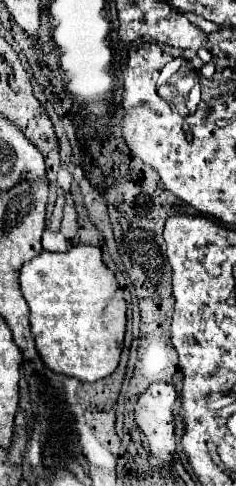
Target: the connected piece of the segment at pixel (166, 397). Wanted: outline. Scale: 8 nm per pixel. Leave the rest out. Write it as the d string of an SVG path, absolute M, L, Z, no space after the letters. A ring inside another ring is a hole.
M153 383L135 405L135 421L147 435L151 453L169 463L177 457L175 403L177 391L171 383Z

